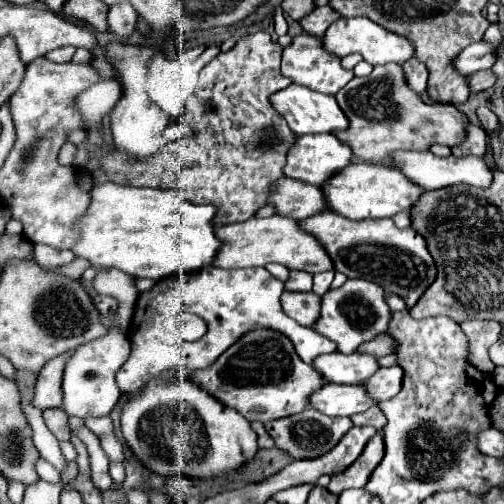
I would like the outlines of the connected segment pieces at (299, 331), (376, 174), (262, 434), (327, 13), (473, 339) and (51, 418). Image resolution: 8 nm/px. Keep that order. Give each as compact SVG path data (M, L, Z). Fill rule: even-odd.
M206 266L198 272L178 274L174 278L156 282L154 288L138 296L128 330L132 352L116 374L120 390L138 392L144 384L158 378L166 370L204 370L214 364L216 358L234 342L238 342L244 332L254 328L282 332L294 344L294 350L306 364L312 364L312 360L324 352L334 352L336 348L328 338L316 334L312 328L296 324L282 312L282 290L284 284L276 280L266 268L222 270ZM202 326L204 332L200 332Z
M364 160L350 162L350 168L342 168L342 176L334 176L330 184L322 184L320 188L326 192L326 204L330 204L330 210L350 220L390 218L396 212L408 210L424 192L416 184L408 182L398 170L380 164L366 164Z
M252 422L252 428L254 428L254 424L258 426L258 430L254 430L254 432L258 434L258 444L260 444L260 448L274 448L276 444L274 444L272 436L266 432L264 424L262 424L262 422Z
M322 6L322 8L312 10L306 18L302 18L302 20L298 20L298 22L300 22L300 26L302 26L302 30L304 30L306 34L310 34L310 36L322 36L322 34L326 32L326 28L328 28L334 20L338 20L338 18L340 18L338 12L334 12L334 10L328 8L328 6Z
M468 320L460 324L462 332L468 336L468 360L480 372L492 374L494 364L488 358L488 348L498 340L502 326L496 320Z
M52 408L42 412L46 426L58 440L70 440L70 426L68 426L68 416L62 408Z

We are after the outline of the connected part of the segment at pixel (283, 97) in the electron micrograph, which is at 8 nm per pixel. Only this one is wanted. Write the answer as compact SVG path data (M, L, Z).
M290 84L288 88L274 92L274 96L270 98L270 102L276 108L276 112L282 118L286 118L286 124L290 126L290 130L296 136L302 136L302 134L320 134L320 132L334 132L334 130L342 130L342 128L348 126L348 118L344 116L344 112L336 104L336 98L334 96L326 96L326 94L314 92L310 88L302 88L300 84Z

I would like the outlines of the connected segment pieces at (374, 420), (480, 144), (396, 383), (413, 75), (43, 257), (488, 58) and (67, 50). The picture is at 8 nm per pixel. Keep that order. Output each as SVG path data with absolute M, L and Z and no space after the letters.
M378 406L368 408L366 412L360 412L358 416L352 416L350 420L356 426L374 426L376 430L382 430L382 426L386 424L386 418L384 418L384 414L382 414L382 410Z
M466 124L465 142L458 146L452 146L452 155L457 158L466 156L482 156L484 150L484 140L486 140L486 132L480 126L474 124Z
M390 366L390 368L378 368L370 380L362 382L362 388L374 396L374 400L388 400L390 396L398 394L402 386L402 368L400 366Z
M410 58L410 60L406 60L406 64L402 64L402 68L404 68L406 82L410 84L410 88L414 92L422 94L426 90L426 86L428 86L428 74L430 74L428 68L426 68L426 64L422 64L416 58Z
M44 244L34 246L34 260L38 260L38 264L40 264L42 268L64 266L64 264L70 264L74 258L76 258L76 256L74 256L72 250L56 250L56 248L44 246Z
M476 42L476 44L464 48L452 60L454 68L458 68L458 72L462 72L462 74L472 74L472 72L478 72L478 70L490 70L494 62L496 62L496 58L484 42Z
M64 46L64 48L58 48L58 50L50 50L46 54L46 58L52 60L52 62L70 62L72 56L74 56L74 50L76 48L72 48L72 46Z

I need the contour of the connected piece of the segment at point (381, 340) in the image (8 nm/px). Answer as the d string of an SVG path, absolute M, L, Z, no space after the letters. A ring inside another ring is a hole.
M376 336L374 340L364 342L358 348L358 352L366 352L366 354L372 354L372 356L380 358L380 356L386 356L386 354L394 352L394 340L388 338L388 336Z

